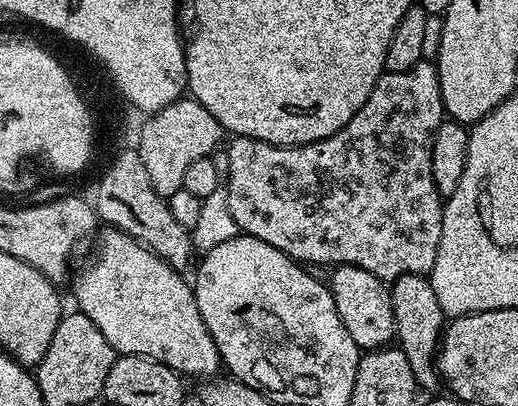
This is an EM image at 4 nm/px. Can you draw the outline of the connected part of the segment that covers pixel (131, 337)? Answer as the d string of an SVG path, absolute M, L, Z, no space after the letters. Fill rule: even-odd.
M103 229L98 232L98 239L95 260L85 264L75 279L74 306L82 311L85 317L89 317L89 321L93 321L97 329L101 329L105 341L109 341L109 345L119 355L140 355L164 363L183 377L218 376L221 371L219 350L209 329L205 329L205 321L201 321L192 284L188 280L186 283L176 268L169 266L165 260L154 255L150 249L123 231Z

